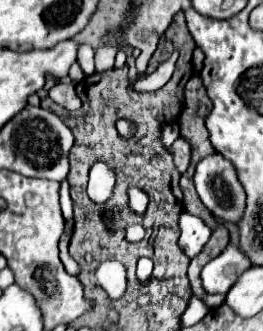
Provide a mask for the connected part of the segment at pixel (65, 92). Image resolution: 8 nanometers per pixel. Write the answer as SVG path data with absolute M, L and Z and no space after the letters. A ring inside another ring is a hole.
M73 83L59 84L48 92L48 96L53 102L57 102L59 106L63 106L69 112L75 112L75 110L79 110L82 106L82 102L75 88L76 85Z

